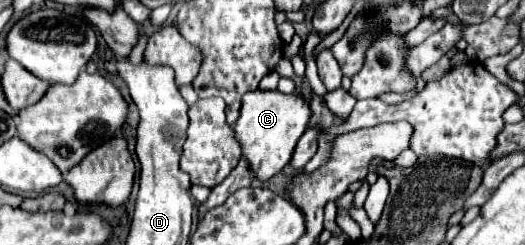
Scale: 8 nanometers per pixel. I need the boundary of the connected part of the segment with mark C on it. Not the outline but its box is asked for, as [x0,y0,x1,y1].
[235,92,311,182]

